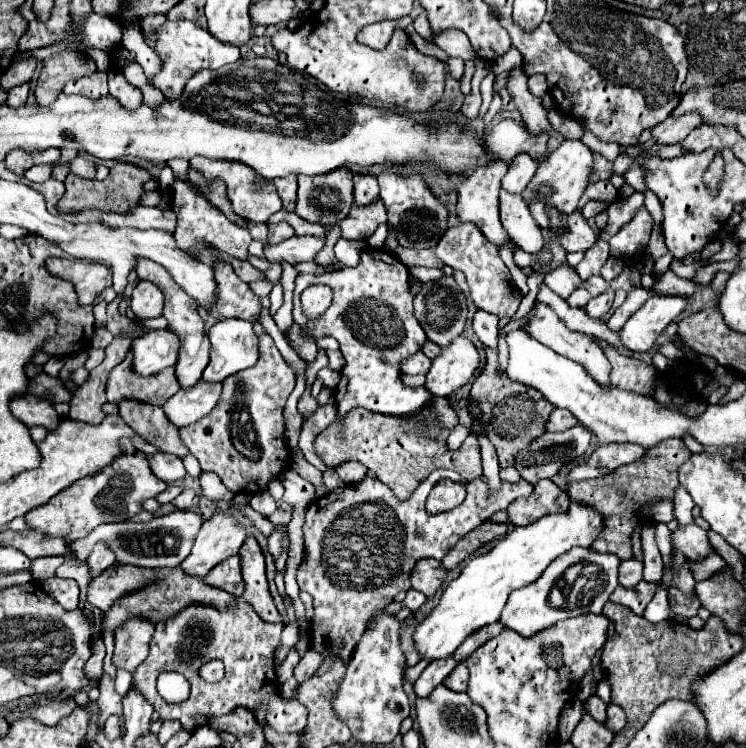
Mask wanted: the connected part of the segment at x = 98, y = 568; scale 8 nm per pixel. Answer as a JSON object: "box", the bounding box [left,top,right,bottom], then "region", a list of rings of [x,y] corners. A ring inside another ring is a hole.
{"box":[87,542,115,580],"region":[[[99,542],[99,544],[95,544],[95,548],[93,548],[93,552],[91,552],[89,560],[87,560],[91,580],[93,580],[93,578],[97,578],[103,570],[111,568],[113,564],[115,564],[115,556],[113,556],[113,552],[111,552],[105,544],[101,544],[101,542]]]}

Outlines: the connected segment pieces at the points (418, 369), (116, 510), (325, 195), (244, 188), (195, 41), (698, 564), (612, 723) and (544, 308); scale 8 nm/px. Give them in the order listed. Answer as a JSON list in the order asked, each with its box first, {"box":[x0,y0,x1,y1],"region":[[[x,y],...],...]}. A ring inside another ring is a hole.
[{"box":[401,352,431,374],"region":[[[417,352],[409,360],[405,360],[401,370],[405,374],[425,374],[425,372],[429,372],[429,364],[431,364],[431,360],[423,352]]]},{"box":[25,456,167,542],"region":[[[121,456],[101,472],[77,480],[53,496],[47,504],[27,512],[25,522],[31,530],[37,530],[45,536],[57,536],[73,542],[85,538],[99,524],[123,522],[137,516],[143,510],[143,502],[159,496],[165,488],[167,484],[153,474],[147,456]]]},{"box":[295,168,353,228],"region":[[[337,168],[337,172],[327,172],[325,176],[299,176],[295,214],[299,214],[301,218],[333,228],[349,214],[351,204],[353,204],[353,174],[349,168]]]},{"box":[189,156,281,222],"region":[[[195,156],[193,160],[189,160],[189,164],[197,170],[203,172],[203,176],[207,180],[213,180],[213,178],[221,178],[225,180],[227,184],[227,190],[229,190],[229,200],[233,204],[233,210],[245,218],[245,220],[253,220],[253,222],[267,222],[267,218],[281,210],[281,198],[277,196],[275,192],[275,186],[273,184],[265,184],[263,188],[257,188],[253,182],[255,182],[255,172],[247,166],[247,164],[237,164],[235,160],[205,160],[203,156]]]},{"box":[145,20,239,100],"region":[[[191,20],[165,22],[159,28],[155,38],[149,38],[149,36],[145,36],[145,38],[147,38],[149,46],[153,46],[165,62],[165,68],[161,74],[155,76],[153,86],[159,88],[165,94],[165,98],[169,98],[169,100],[177,100],[177,96],[181,96],[181,92],[183,92],[189,76],[193,76],[193,72],[199,72],[203,68],[217,70],[229,62],[239,60],[239,48],[235,44],[225,44],[225,42],[217,40],[215,36],[211,36],[207,30],[199,28]]]},{"box":[690,553,725,581],"region":[[[717,553],[712,554],[712,556],[709,556],[705,560],[692,561],[690,563],[690,568],[696,581],[707,579],[714,572],[721,570],[725,566],[725,560]]]},{"box":[605,706,627,732],"region":[[[609,706],[607,708],[607,720],[605,720],[605,726],[607,728],[613,728],[615,732],[619,732],[623,726],[627,724],[627,718],[625,718],[625,712],[619,708],[619,706]]]},{"box":[527,300,611,386],"region":[[[535,300],[531,312],[533,312],[533,316],[531,316],[529,324],[527,324],[527,332],[529,332],[533,338],[537,338],[541,344],[549,346],[549,348],[555,350],[557,354],[567,356],[567,358],[579,362],[581,366],[585,366],[585,370],[587,370],[601,386],[607,386],[607,384],[609,384],[609,370],[611,370],[609,360],[605,358],[605,354],[601,352],[601,348],[595,344],[595,340],[593,340],[591,336],[585,336],[585,334],[567,330],[567,326],[559,320],[559,316],[553,312],[553,308],[549,308],[547,304],[541,304],[539,300]]]}]

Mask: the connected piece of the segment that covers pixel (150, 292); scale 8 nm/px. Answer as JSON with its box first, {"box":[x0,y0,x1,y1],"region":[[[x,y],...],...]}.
{"box":[131,280,163,318],"region":[[[141,280],[131,296],[131,310],[137,318],[159,318],[163,312],[163,292],[147,280]]]}

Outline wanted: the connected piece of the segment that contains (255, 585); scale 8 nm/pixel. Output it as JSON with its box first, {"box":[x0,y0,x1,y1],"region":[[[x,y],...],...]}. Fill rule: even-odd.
{"box":[239,536,283,622],"region":[[[249,536],[241,546],[239,556],[241,556],[241,572],[245,580],[243,598],[255,608],[255,612],[265,622],[281,622],[283,618],[279,616],[273,598],[269,594],[269,584],[265,576],[265,556],[261,552],[259,542],[253,536]]]}

